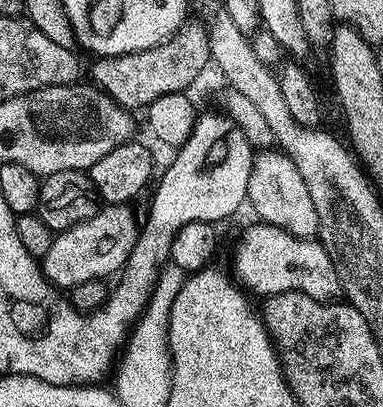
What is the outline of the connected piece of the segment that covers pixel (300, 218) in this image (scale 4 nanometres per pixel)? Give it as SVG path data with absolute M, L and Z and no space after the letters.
M272 147L256 152L251 158L249 171L249 187L246 204L256 213L258 220L264 225L281 227L294 237L314 238L319 231L317 211L313 208L313 199L305 188L305 179L301 179L301 171L278 148Z

